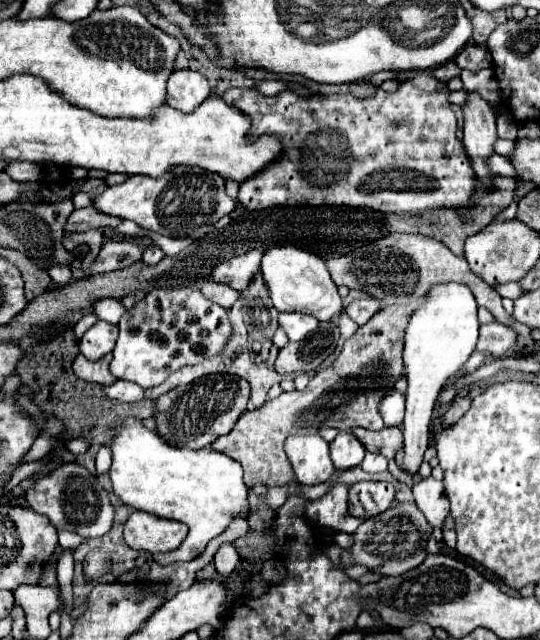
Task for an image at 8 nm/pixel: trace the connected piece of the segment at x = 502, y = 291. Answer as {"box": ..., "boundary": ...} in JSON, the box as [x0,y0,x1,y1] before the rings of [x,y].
{"box":[492,282,522,300],"boundary":[[[510,282],[510,284],[496,284],[496,286],[492,286],[492,288],[496,288],[496,290],[498,290],[498,294],[500,294],[502,298],[512,298],[512,300],[516,300],[516,298],[522,294],[522,290],[520,290],[520,284],[518,284],[518,282]]]}

